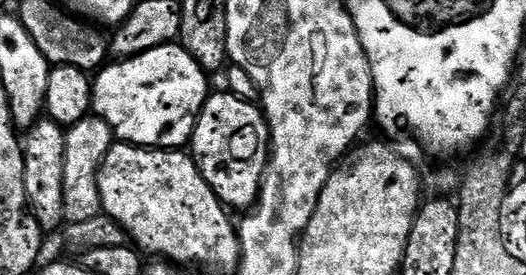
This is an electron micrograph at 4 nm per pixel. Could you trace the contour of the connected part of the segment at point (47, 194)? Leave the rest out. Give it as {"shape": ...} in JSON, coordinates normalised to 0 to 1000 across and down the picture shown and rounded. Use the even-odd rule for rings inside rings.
{"shape":[[[78,425],[68,451],[51,465],[42,505],[46,538],[46,669],[53,760],[72,804],[78,840],[112,844],[124,822],[122,705],[118,702],[118,615],[125,615],[124,465],[101,433]]]}

